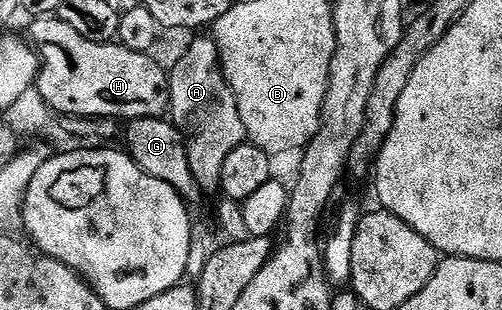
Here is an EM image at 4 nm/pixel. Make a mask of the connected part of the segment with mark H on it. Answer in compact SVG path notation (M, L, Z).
M38 16L30 26L29 45L38 56L37 90L58 116L71 118L161 118L170 109L170 79L167 71L150 54L132 52L114 42L84 40L76 28L56 16Z

